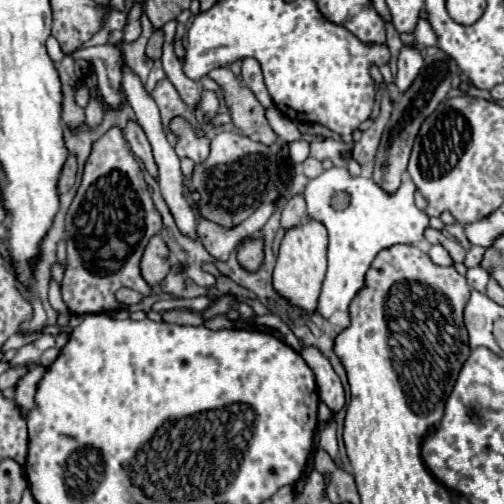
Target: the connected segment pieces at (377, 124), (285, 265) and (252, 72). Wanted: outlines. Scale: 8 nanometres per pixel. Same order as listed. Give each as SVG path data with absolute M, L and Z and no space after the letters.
M382 95L378 119L372 123L370 129L366 129L366 131L362 133L362 139L354 145L352 159L358 161L362 167L366 167L366 165L370 165L370 163L374 161L376 149L378 149L378 143L380 143L382 129L384 129L388 117L390 117L390 109L392 109L392 99L390 99L390 95Z
M306 221L302 225L286 229L286 235L280 243L278 263L274 269L274 289L306 313L312 313L318 303L322 279L326 273L326 251L328 231L324 229L324 225L320 225L320 221Z
M244 59L242 61L242 81L254 91L254 95L258 97L258 101L262 103L262 107L270 109L274 107L272 103L272 97L264 85L264 79L262 79L262 69L260 69L260 63L256 59Z

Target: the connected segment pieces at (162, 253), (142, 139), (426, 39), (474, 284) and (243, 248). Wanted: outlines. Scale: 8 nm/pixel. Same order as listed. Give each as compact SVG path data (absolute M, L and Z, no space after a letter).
M154 235L142 255L140 261L140 273L148 285L158 285L170 271L170 261L168 261L168 247L166 243Z
M128 123L128 127L126 127L126 139L128 139L130 147L132 147L132 153L138 155L138 159L144 163L146 171L148 171L154 179L158 179L156 161L154 161L154 157L152 157L152 147L150 147L144 131L142 131L136 123Z
M418 19L414 31L412 31L412 37L420 43L420 45L436 45L436 33L432 31L432 27L428 25L426 19Z
M482 267L468 269L468 273L466 273L466 281L468 281L468 285L470 285L472 289L480 291L480 293L486 291L486 283L488 283L488 279L490 279L490 275L488 275Z
M246 239L242 245L240 245L240 251L238 251L238 259L240 263L248 269L248 271L254 271L260 267L262 263L262 243L260 241L254 241L254 239Z

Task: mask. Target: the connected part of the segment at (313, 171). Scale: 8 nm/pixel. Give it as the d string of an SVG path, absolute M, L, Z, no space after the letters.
M308 157L304 163L302 163L302 171L304 171L304 175L306 177L318 177L320 173L322 173L322 165L320 165L320 161L318 159L312 159L312 157Z

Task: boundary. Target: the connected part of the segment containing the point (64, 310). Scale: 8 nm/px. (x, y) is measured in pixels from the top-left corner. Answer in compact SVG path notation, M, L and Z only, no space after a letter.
M54 279L50 281L50 305L52 305L60 315L68 315L68 317L72 315L72 313L70 313L70 309L66 307L66 303L62 301L62 297L60 297L60 287L56 285L56 281L54 281Z

